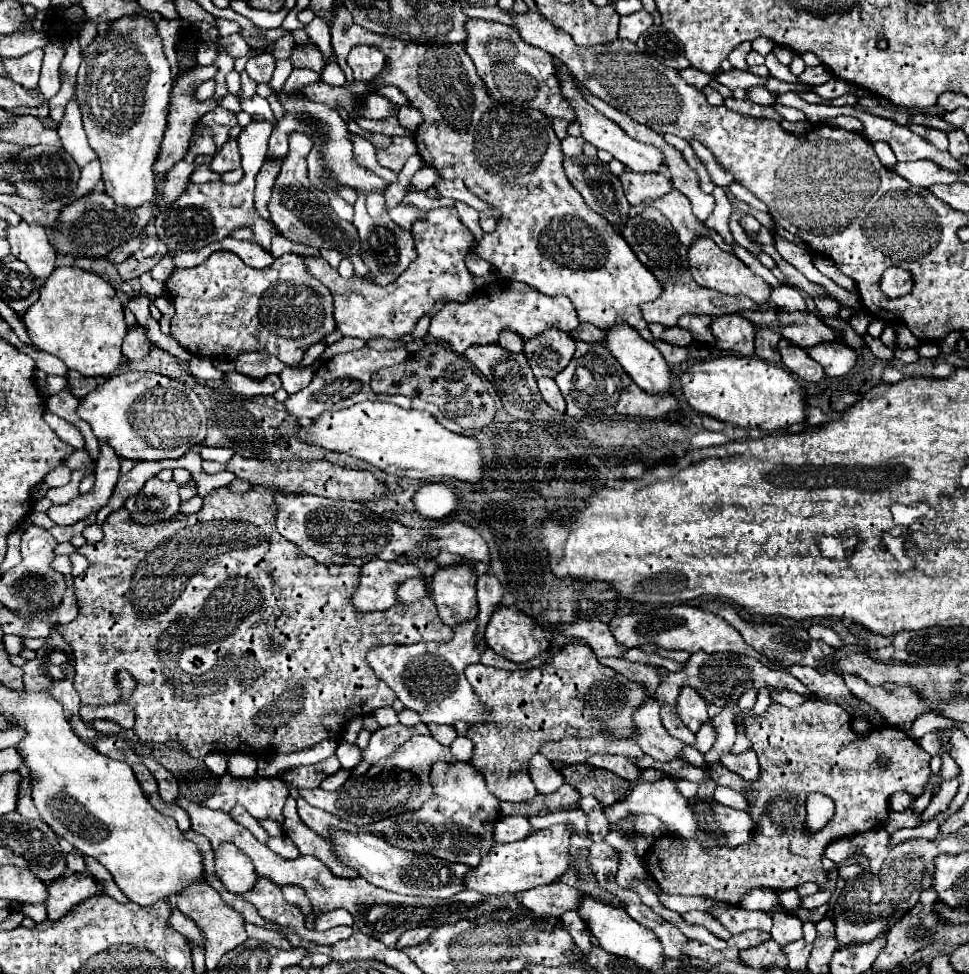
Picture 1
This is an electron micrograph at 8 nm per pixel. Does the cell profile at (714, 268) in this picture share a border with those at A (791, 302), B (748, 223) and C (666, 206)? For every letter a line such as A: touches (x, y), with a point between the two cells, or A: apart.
A: touches (769, 296)
B: apart
C: touches (713, 240)

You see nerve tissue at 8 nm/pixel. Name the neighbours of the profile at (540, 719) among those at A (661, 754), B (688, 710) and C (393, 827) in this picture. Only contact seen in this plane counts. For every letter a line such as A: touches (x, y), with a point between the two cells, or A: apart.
A: touches (632, 718)
B: apart
C: touches (484, 781)

